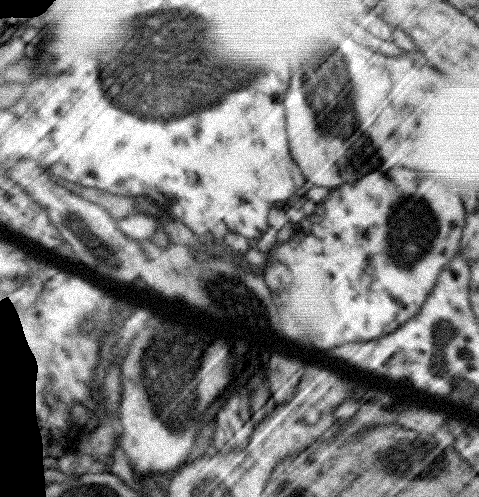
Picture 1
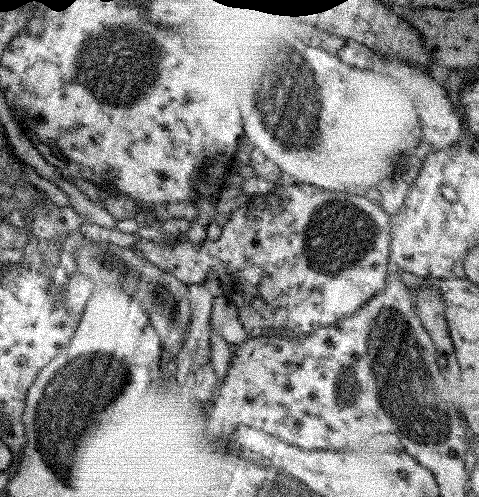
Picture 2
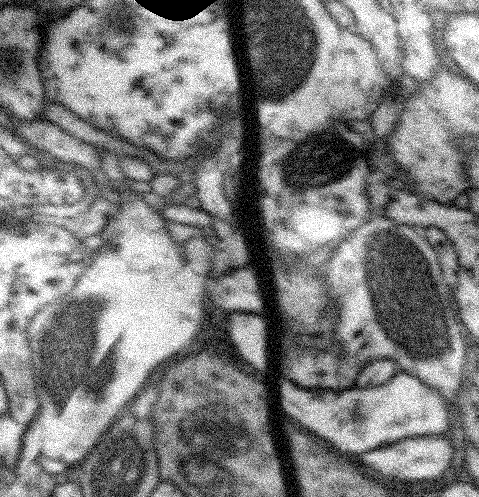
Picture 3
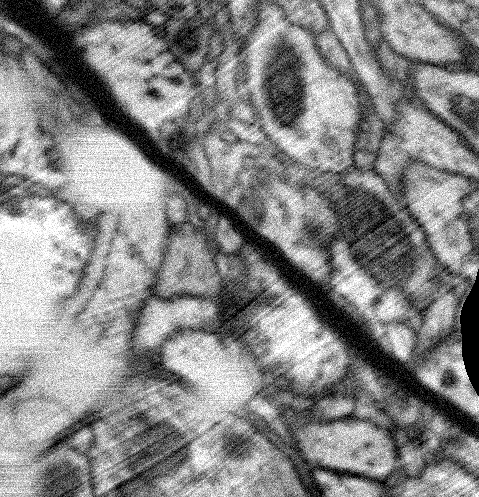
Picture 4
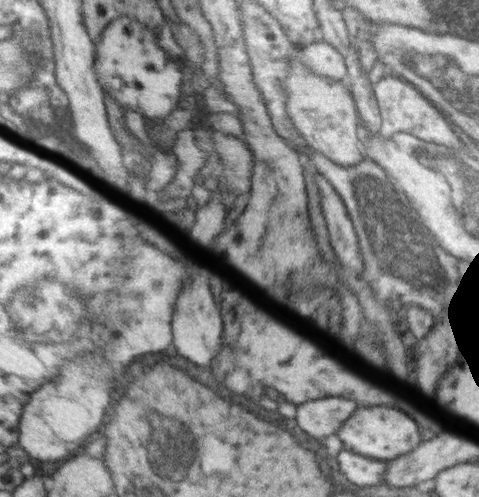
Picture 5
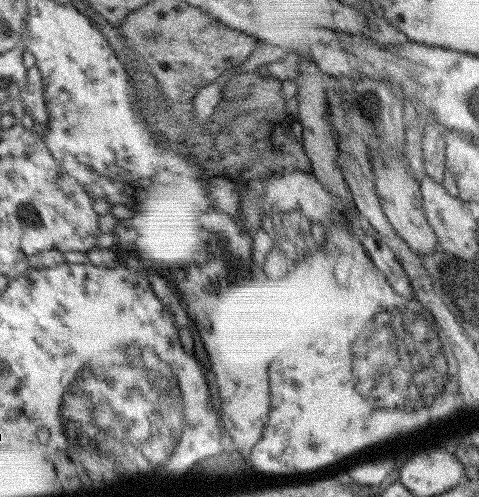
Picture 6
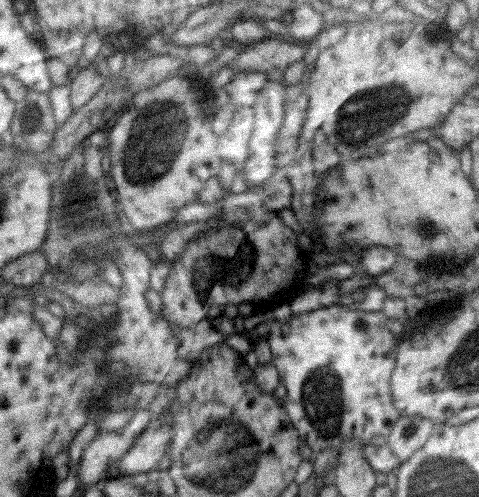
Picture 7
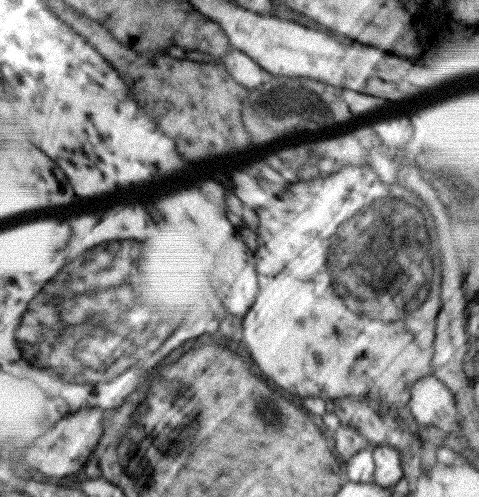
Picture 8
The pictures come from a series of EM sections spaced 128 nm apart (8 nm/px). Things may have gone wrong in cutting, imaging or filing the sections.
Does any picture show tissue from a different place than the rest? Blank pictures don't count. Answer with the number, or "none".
7

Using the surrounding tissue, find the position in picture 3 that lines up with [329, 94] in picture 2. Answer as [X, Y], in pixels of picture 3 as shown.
[326, 41]

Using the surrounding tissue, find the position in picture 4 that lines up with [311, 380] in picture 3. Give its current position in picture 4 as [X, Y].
[288, 387]

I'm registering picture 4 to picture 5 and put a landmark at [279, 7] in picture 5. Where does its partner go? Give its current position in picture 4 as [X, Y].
[272, 0]

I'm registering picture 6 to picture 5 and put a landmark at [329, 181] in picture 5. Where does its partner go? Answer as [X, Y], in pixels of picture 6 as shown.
[395, 251]

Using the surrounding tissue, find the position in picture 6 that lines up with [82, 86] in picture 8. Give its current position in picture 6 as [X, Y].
[118, 112]

